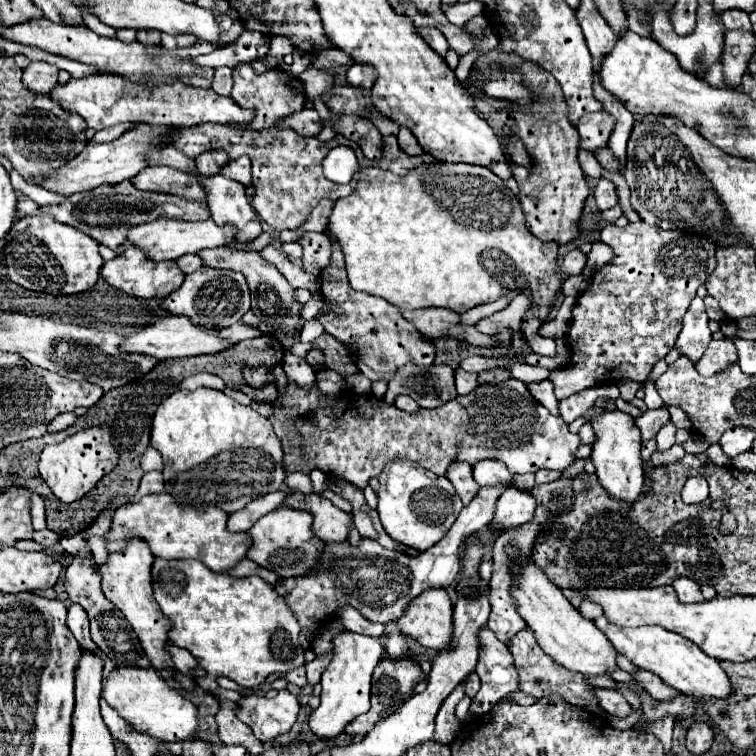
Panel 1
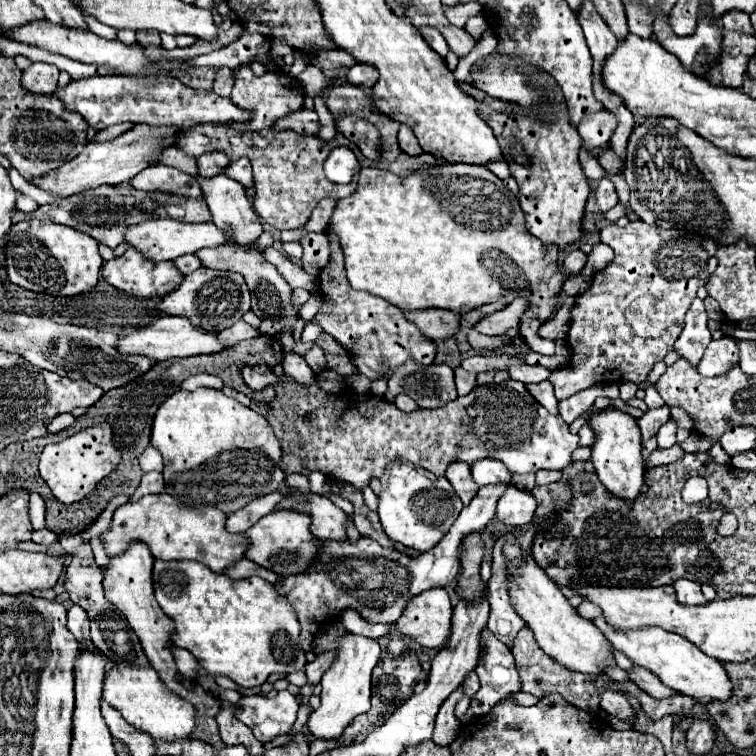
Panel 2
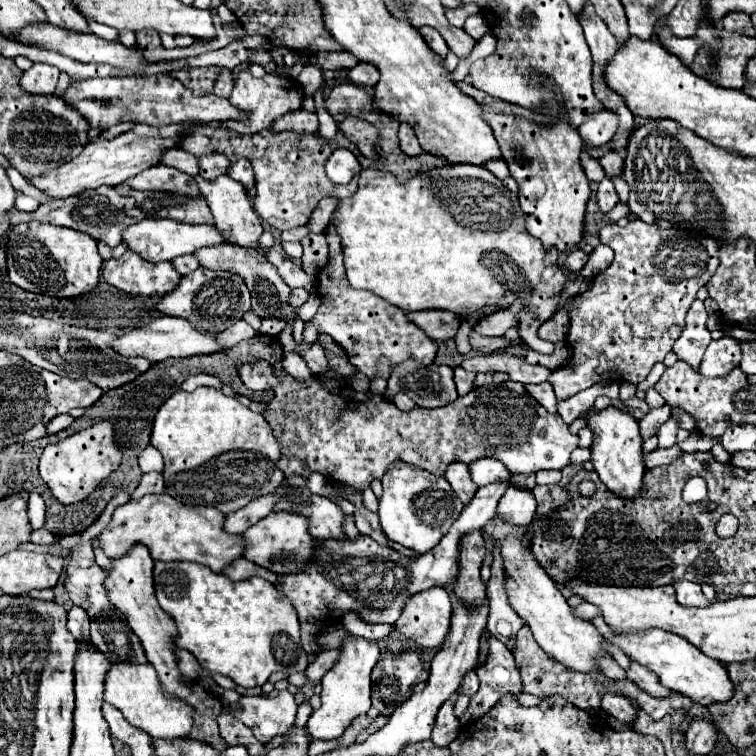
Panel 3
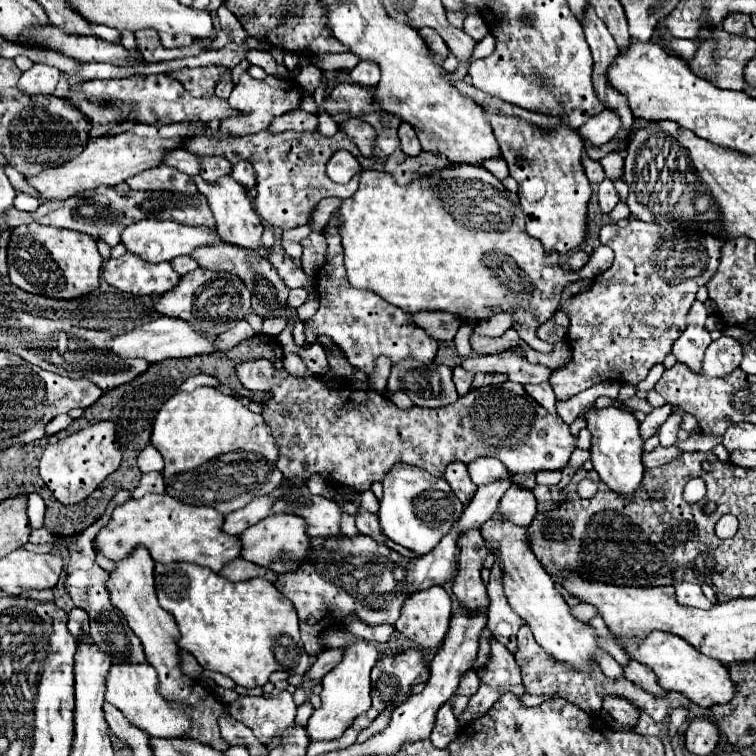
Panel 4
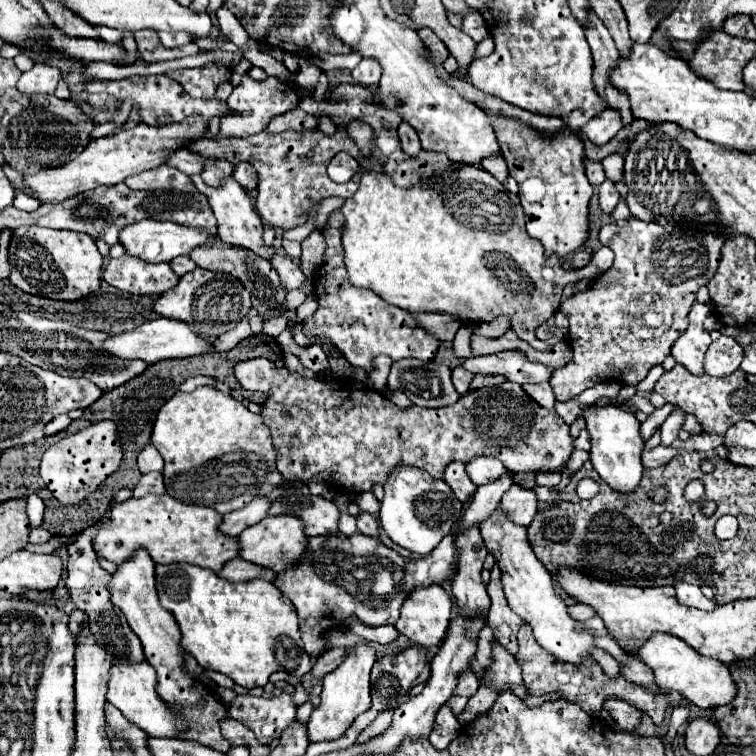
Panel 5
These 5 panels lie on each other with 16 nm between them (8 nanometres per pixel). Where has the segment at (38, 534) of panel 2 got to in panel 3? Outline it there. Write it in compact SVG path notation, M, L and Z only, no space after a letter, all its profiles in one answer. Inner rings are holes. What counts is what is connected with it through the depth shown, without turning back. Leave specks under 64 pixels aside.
M40 528L40 530L32 530L30 542L34 542L34 544L54 544L56 536L52 532L48 532L46 528Z

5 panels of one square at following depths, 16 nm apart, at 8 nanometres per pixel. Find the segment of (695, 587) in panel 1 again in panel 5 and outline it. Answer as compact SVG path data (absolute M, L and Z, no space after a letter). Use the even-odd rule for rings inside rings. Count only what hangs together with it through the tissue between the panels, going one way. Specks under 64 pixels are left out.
M678 582L674 588L676 588L678 602L684 602L686 606L694 606L694 608L702 608L702 610L716 608L716 602L710 602L708 598L704 598L704 594L700 592L700 586Z

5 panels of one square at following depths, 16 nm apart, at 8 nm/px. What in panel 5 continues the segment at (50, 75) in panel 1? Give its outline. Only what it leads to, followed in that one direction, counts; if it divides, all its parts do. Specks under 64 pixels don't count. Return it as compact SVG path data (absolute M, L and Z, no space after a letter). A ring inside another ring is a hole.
M34 64L30 72L24 72L18 80L22 94L54 94L60 80L60 70L48 64Z

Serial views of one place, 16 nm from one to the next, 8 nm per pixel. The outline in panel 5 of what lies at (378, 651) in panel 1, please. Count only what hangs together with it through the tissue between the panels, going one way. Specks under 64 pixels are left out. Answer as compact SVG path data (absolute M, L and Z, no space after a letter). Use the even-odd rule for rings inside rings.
M358 644L334 672L324 676L320 706L312 712L308 720L310 742L340 738L346 732L346 728L354 722L354 718L370 708L370 668L374 666L374 662L376 662L374 648L370 644Z

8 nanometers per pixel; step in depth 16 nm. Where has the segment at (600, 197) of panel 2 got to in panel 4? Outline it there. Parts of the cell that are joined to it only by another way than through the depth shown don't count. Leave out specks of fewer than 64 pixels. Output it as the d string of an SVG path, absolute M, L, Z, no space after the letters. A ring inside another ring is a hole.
M604 180L600 186L598 186L598 202L600 202L600 208L602 208L602 212L612 212L612 208L620 202L620 198L618 198L618 192L616 192L616 188L614 188L614 182L612 180Z

